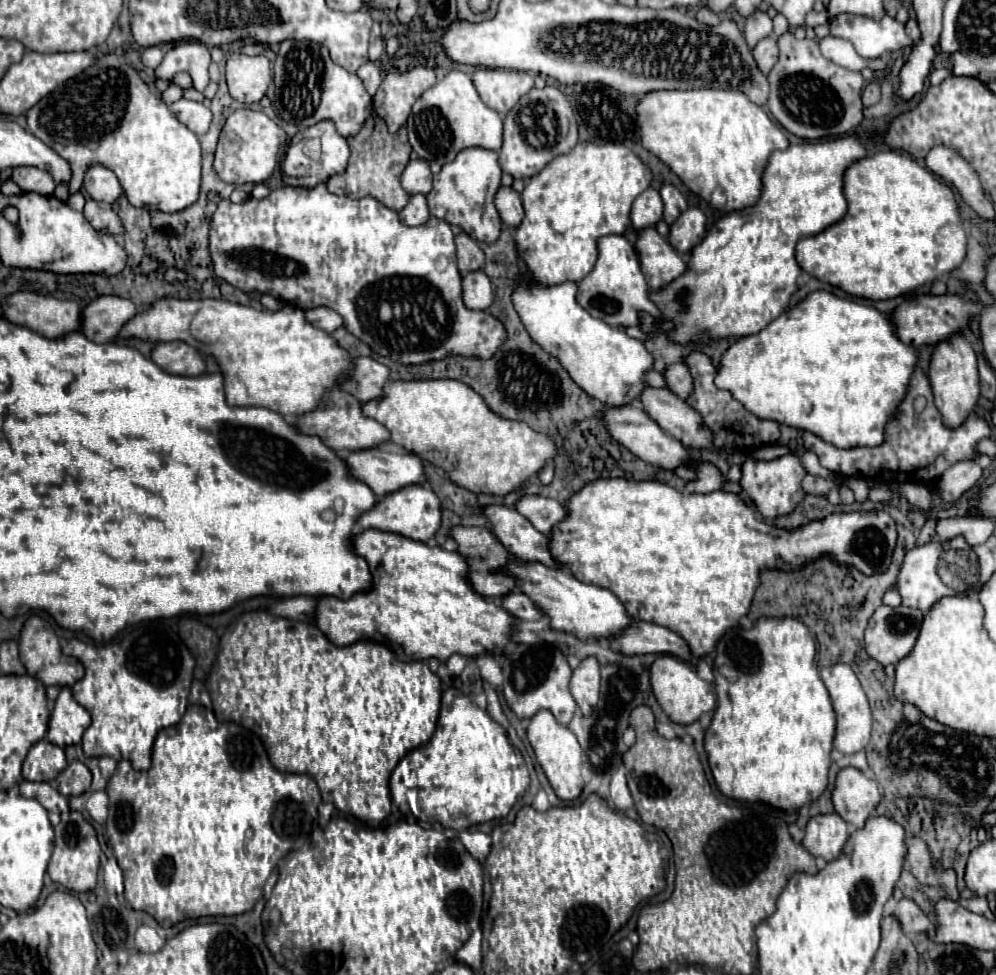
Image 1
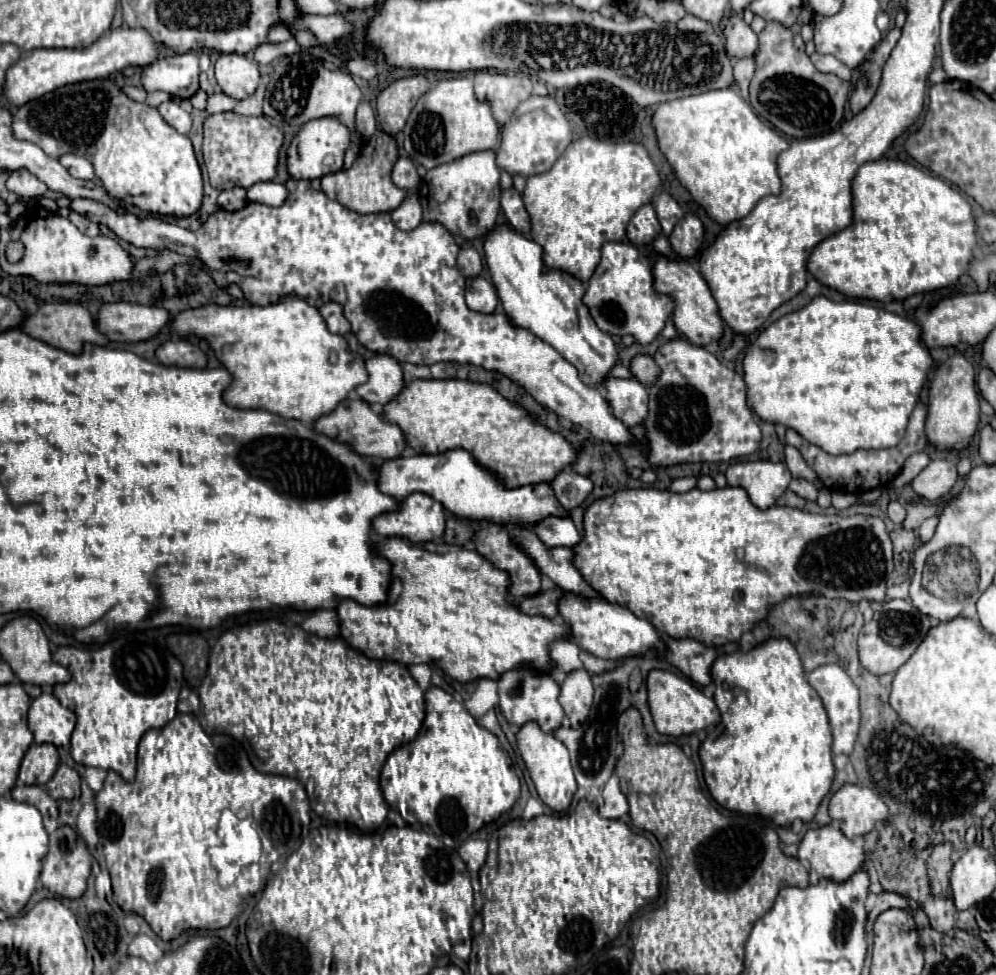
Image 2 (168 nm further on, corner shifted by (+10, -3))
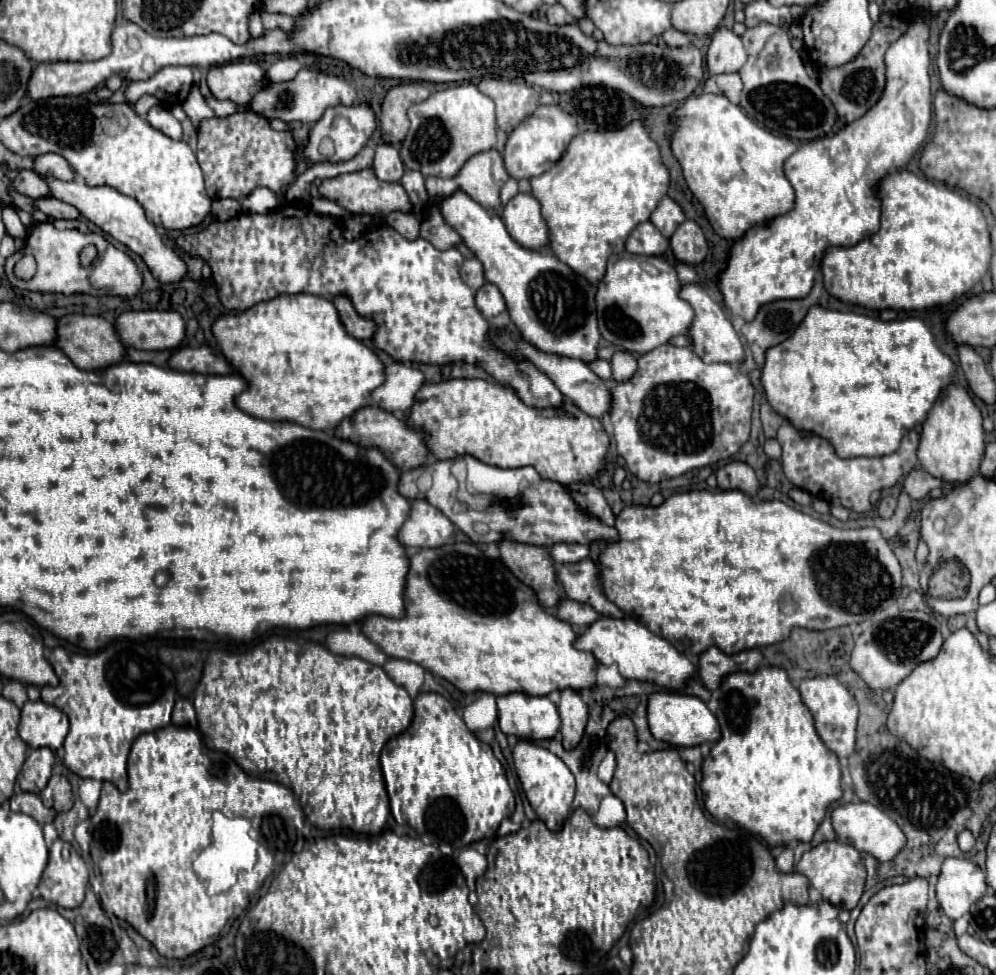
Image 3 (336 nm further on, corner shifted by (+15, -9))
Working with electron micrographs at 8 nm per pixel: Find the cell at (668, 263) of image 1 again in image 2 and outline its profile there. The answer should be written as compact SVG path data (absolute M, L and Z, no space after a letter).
M665 255L655 257L653 265L653 287L657 293L667 295L675 301L675 311L671 315L675 329L683 333L691 343L695 345L709 345L713 339L719 339L723 333L723 319L719 317L717 303L701 277L699 271L695 271L687 261L669 259Z

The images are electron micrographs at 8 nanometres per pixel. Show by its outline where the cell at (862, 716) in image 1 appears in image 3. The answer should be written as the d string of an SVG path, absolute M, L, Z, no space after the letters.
M832 675L828 677L814 677L800 681L800 697L802 703L810 709L814 717L814 727L824 745L834 751L840 759L850 757L856 751L856 721L858 721L858 705L850 691Z

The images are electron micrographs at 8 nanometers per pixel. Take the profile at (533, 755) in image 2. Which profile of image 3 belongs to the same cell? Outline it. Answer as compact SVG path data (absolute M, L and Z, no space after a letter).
M528 741L516 743L516 747L512 749L512 755L514 755L514 765L518 771L518 779L522 783L522 789L526 793L532 809L536 811L538 819L544 821L550 831L560 831L564 821L570 815L572 801L574 801L576 783L574 783L572 771L564 765L564 761L560 757L556 757L548 749L538 747L534 743L528 743Z

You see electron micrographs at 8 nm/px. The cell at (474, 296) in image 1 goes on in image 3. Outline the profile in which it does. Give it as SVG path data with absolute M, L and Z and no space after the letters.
M486 283L484 287L478 289L478 293L476 293L476 307L478 307L478 311L480 311L486 319L492 319L492 317L500 315L502 311L506 311L504 297L502 297L502 293L498 291L498 287L492 285L492 283Z

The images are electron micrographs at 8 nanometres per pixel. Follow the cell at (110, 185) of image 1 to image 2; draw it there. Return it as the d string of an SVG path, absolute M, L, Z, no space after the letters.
M65 155L59 159L59 163L77 179L85 179L85 181L95 181L95 171L89 159L81 157L81 155Z

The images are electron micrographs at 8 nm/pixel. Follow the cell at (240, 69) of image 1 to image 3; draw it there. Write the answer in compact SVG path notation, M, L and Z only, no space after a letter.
M232 61L210 67L208 87L220 101L232 99L234 103L248 103L258 91L264 89L266 71L254 61Z

